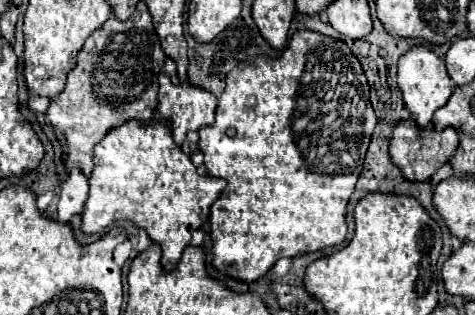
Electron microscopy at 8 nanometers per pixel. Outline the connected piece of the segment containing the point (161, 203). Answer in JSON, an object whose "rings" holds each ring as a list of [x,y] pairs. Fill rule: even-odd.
{"rings":[[[130,120],[118,128],[112,128],[94,148],[94,172],[90,176],[90,194],[82,212],[82,224],[80,230],[90,234],[100,234],[106,226],[112,226],[114,222],[132,222],[134,226],[142,228],[148,238],[160,246],[162,250],[162,268],[164,272],[172,272],[184,252],[184,248],[192,240],[192,232],[198,230],[210,214],[210,206],[224,190],[226,182],[222,178],[208,178],[200,176],[190,160],[188,154],[184,154],[172,140],[170,128],[160,122],[140,124],[136,120]]]}

